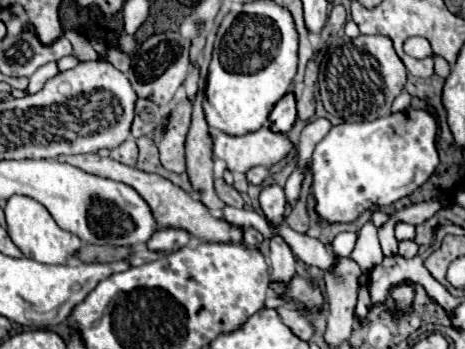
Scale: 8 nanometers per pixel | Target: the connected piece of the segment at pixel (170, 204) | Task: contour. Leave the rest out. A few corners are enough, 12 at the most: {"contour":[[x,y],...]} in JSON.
{"contour":[[97,154],[59,156],[135,188],[161,228],[201,242],[243,244],[243,230],[175,186]]}

